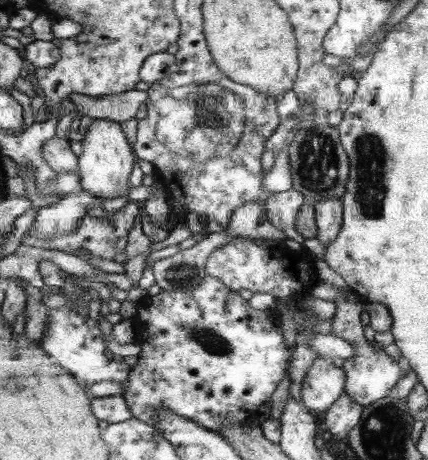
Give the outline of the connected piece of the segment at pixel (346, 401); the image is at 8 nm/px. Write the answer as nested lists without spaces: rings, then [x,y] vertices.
[[[342,394],[342,397],[330,406],[324,416],[322,425],[326,430],[326,435],[346,442],[348,433],[358,425],[363,410],[362,404]]]

